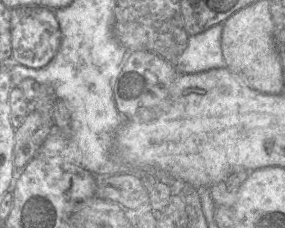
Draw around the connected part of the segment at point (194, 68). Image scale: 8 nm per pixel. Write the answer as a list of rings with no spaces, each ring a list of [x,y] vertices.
[[[224,22],[206,31],[189,36],[188,46],[174,64],[179,74],[191,74],[226,68],[221,48]]]

